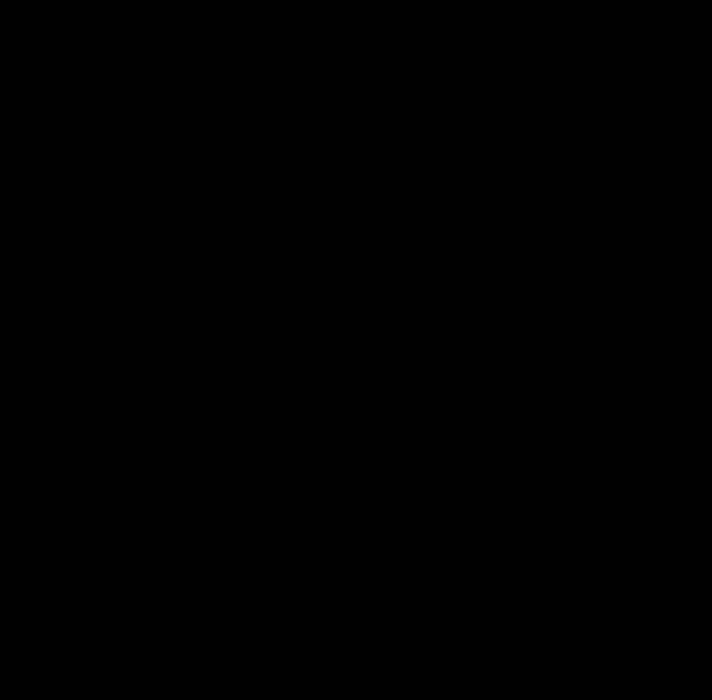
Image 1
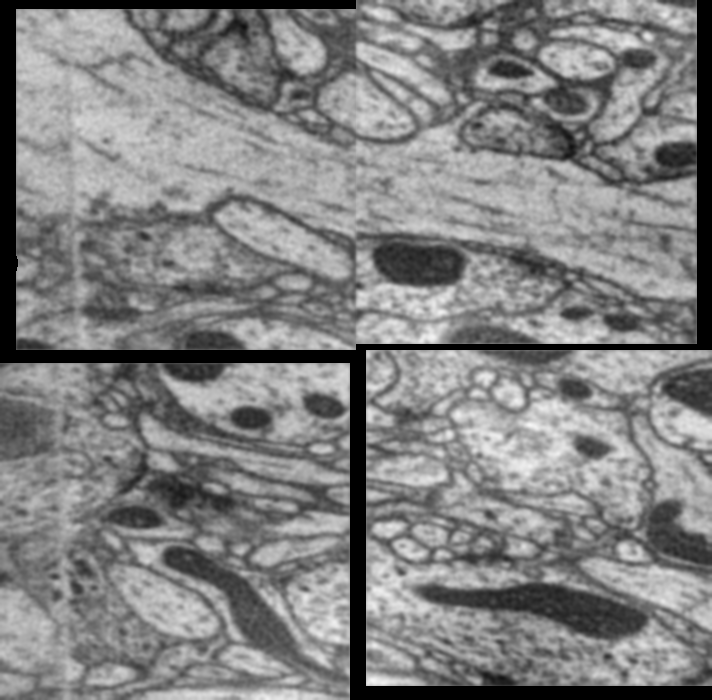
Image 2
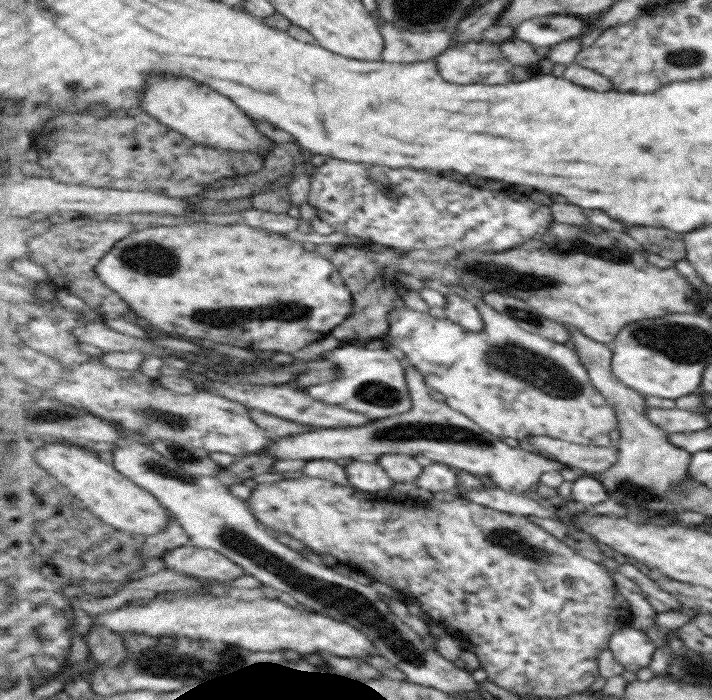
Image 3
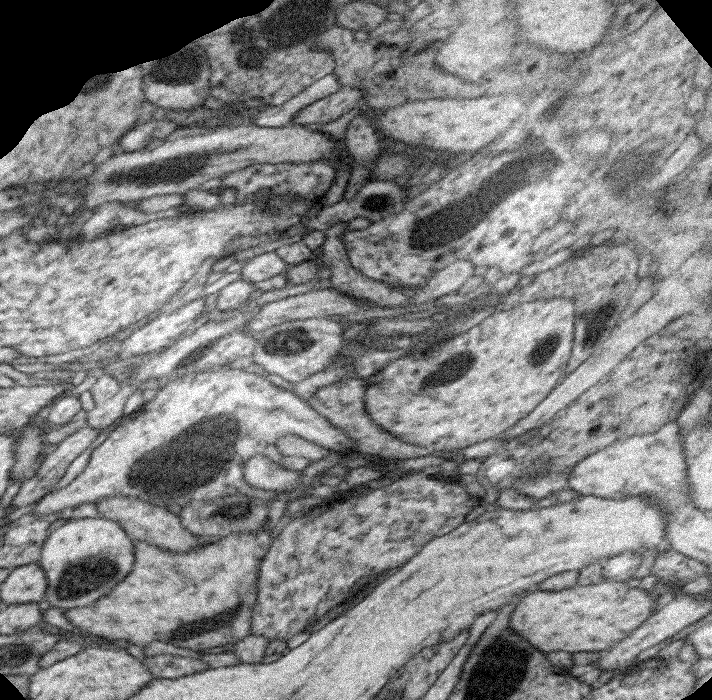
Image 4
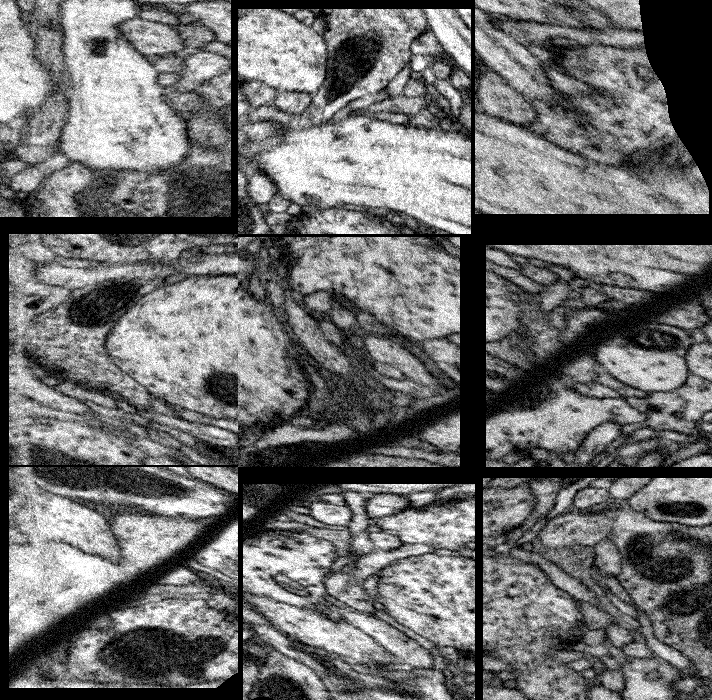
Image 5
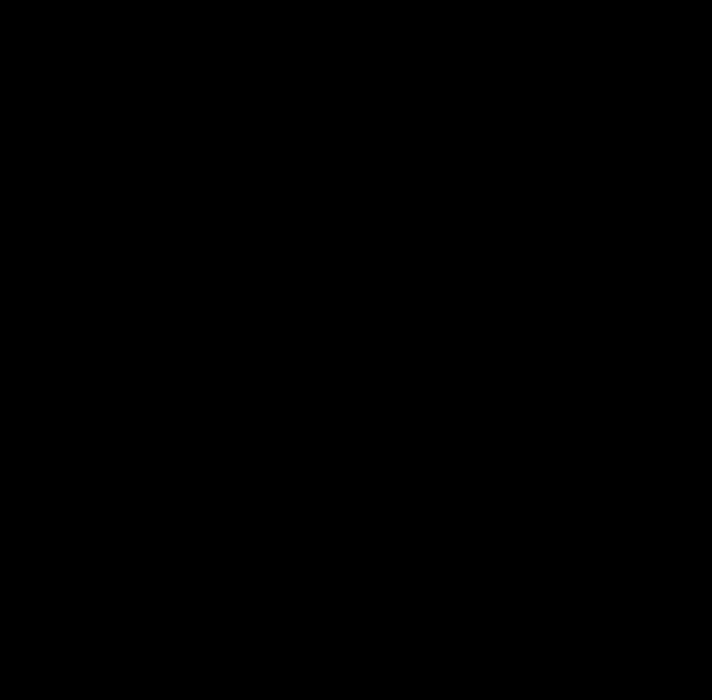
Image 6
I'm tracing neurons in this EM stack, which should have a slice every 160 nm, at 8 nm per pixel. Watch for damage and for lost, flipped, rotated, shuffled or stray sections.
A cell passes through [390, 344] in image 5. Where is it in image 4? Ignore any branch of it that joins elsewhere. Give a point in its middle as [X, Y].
[262, 472]

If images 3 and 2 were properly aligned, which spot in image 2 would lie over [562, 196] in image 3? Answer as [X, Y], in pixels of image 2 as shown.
[573, 271]

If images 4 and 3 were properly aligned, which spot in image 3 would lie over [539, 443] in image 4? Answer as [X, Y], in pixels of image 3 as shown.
[226, 184]

